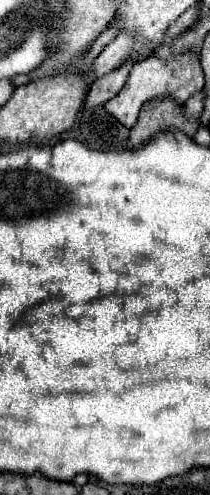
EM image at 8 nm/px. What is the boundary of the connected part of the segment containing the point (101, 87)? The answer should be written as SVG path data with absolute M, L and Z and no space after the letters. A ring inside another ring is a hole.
M126 60L124 64L120 64L120 66L118 66L116 70L112 70L110 74L106 74L106 76L94 80L92 86L90 86L90 90L88 90L84 108L90 108L90 110L92 110L92 108L102 106L106 100L114 98L114 96L122 90L122 86L124 86L124 82L126 82L126 78L128 78L128 72L130 72L130 68L132 68L132 64L134 64L134 62Z

